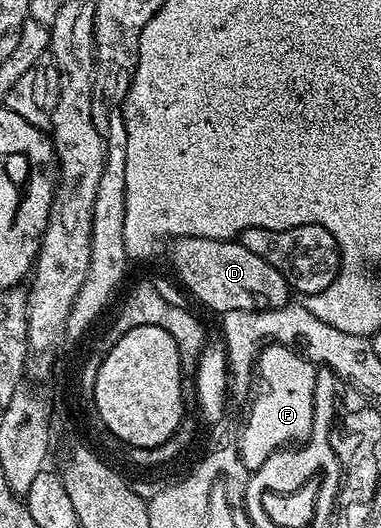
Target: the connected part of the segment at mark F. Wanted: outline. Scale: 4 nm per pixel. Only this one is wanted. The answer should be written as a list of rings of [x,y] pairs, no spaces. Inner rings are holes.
[[[272,346],[264,358],[257,360],[259,378],[268,383],[269,392],[257,396],[248,409],[238,452],[246,471],[255,472],[267,458],[276,455],[279,448],[308,441],[313,432],[315,374],[318,367],[296,349]]]

